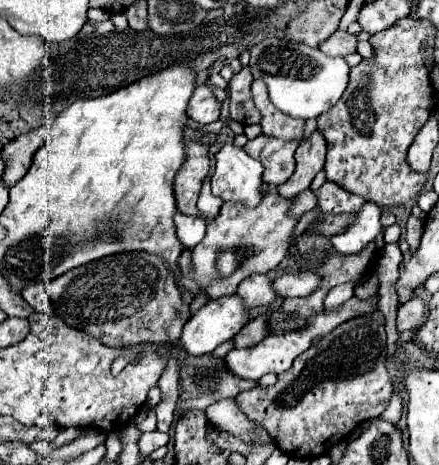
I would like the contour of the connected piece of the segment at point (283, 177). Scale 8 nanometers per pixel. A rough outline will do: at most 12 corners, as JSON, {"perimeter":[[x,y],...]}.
{"perimeter":[[249,140],[243,150],[265,168],[263,182],[279,186],[295,170],[295,140]]}

